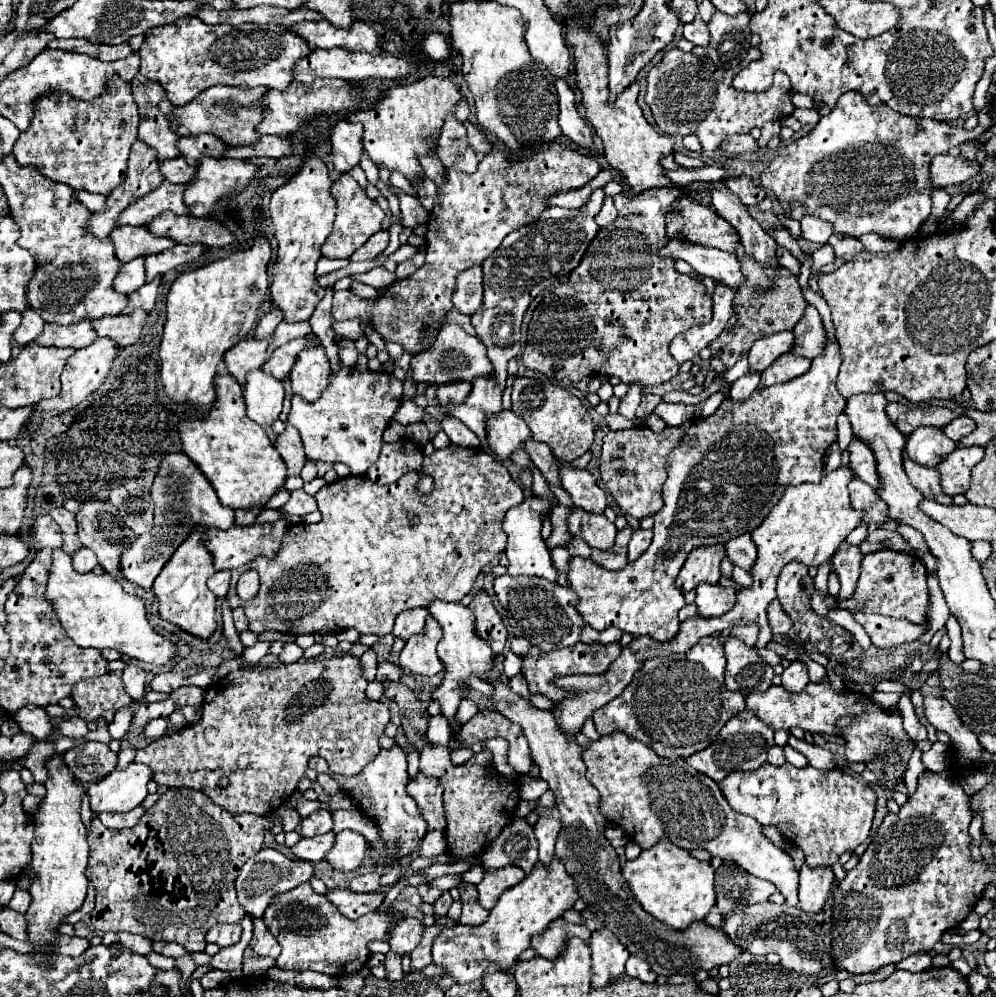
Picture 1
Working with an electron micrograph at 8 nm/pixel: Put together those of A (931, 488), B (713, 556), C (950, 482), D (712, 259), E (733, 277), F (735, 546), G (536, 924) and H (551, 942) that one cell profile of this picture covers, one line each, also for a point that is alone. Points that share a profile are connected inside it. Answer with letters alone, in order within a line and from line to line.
A
B
C
D E
F
G
H

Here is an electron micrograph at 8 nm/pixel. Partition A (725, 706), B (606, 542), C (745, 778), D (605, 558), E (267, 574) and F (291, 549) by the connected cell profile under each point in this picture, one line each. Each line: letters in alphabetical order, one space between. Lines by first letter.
A
B
C
D
E F

